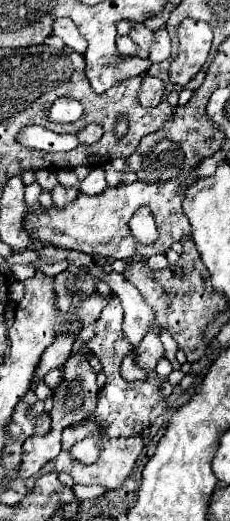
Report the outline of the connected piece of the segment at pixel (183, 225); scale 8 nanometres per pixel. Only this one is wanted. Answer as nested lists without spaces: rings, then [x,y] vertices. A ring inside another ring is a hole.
[[[195,170],[187,172],[187,176],[179,176],[171,182],[155,182],[155,184],[145,184],[145,182],[131,182],[131,184],[119,184],[113,188],[105,188],[101,194],[97,196],[85,196],[79,194],[71,204],[57,208],[43,208],[39,204],[35,206],[27,206],[23,222],[25,222],[25,230],[29,234],[31,240],[41,240],[47,242],[51,246],[59,246],[59,248],[73,248],[91,256],[99,256],[99,258],[127,258],[127,256],[143,256],[149,258],[153,254],[163,254],[171,248],[173,242],[179,242],[183,236],[191,234],[191,226],[187,222],[187,216],[181,210],[181,202],[183,202],[183,192],[181,184],[189,180],[189,184],[193,184],[195,180],[191,178]],[[139,206],[151,206],[153,214],[155,214],[155,222],[159,228],[159,242],[155,242],[155,246],[139,246],[127,228],[129,218],[133,216],[133,212]]]

